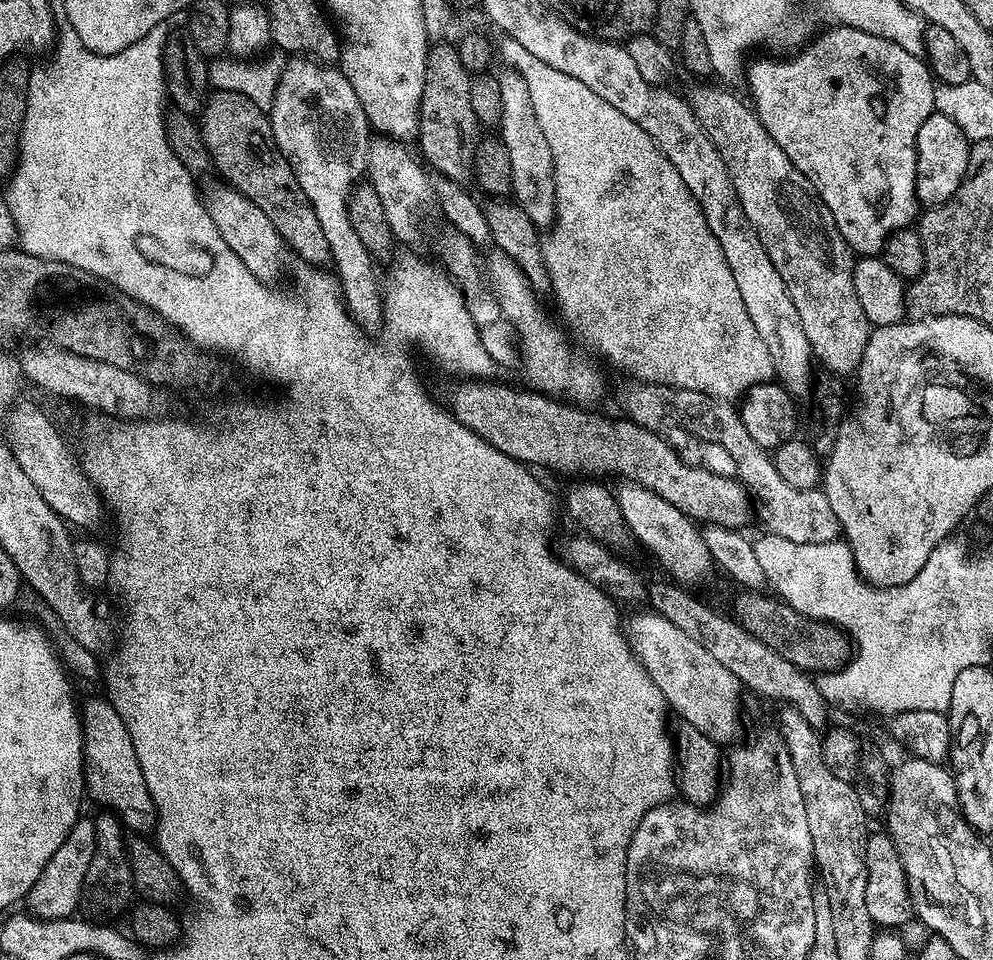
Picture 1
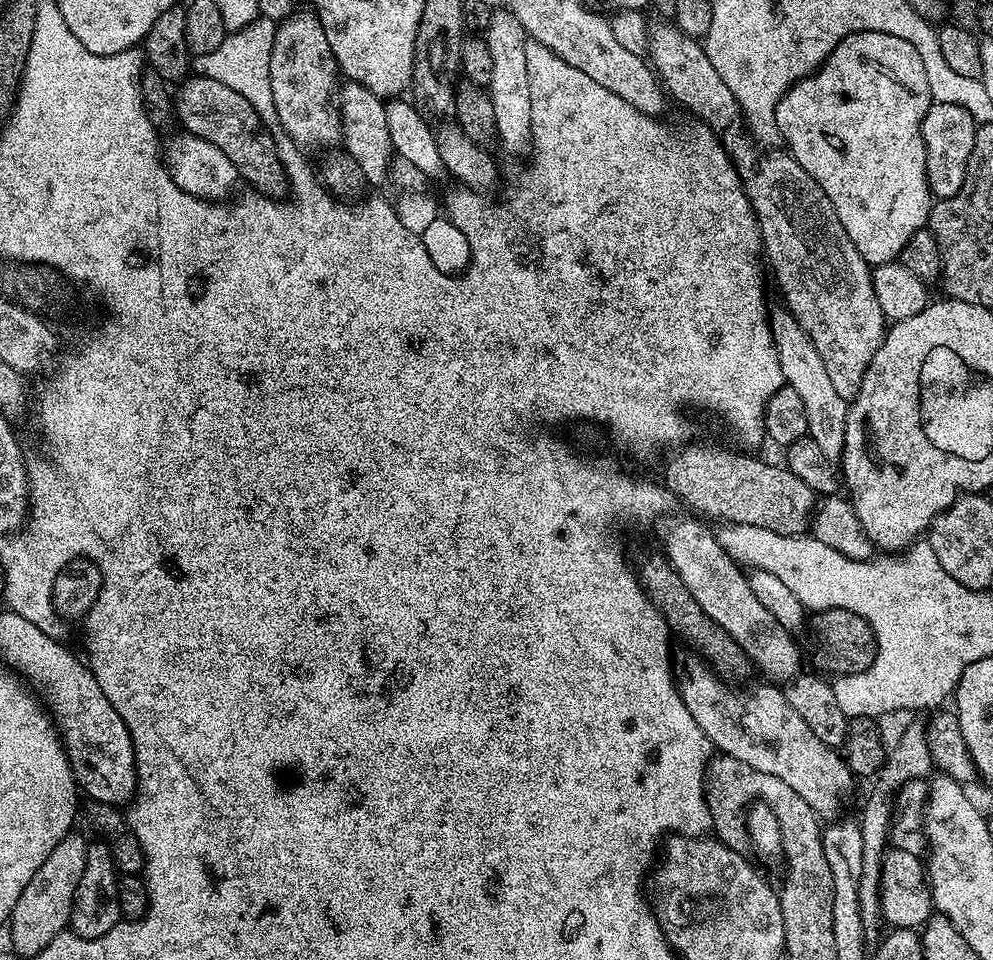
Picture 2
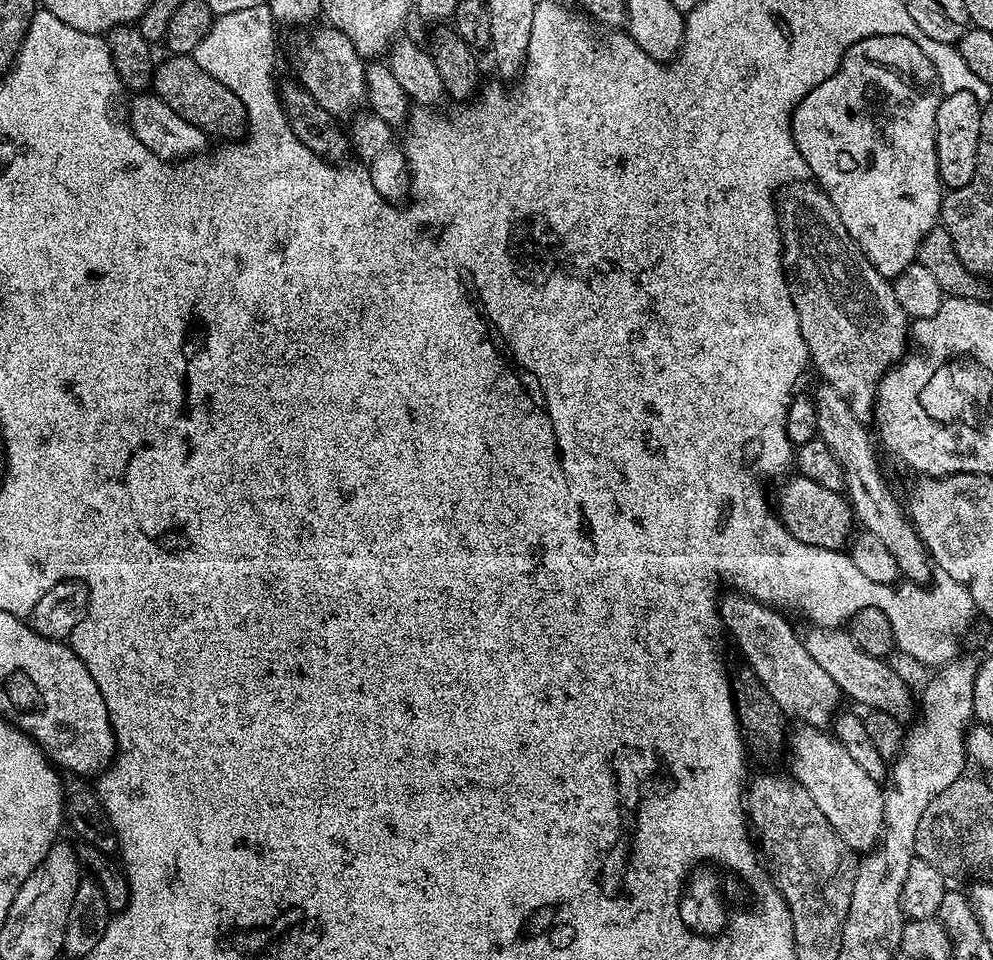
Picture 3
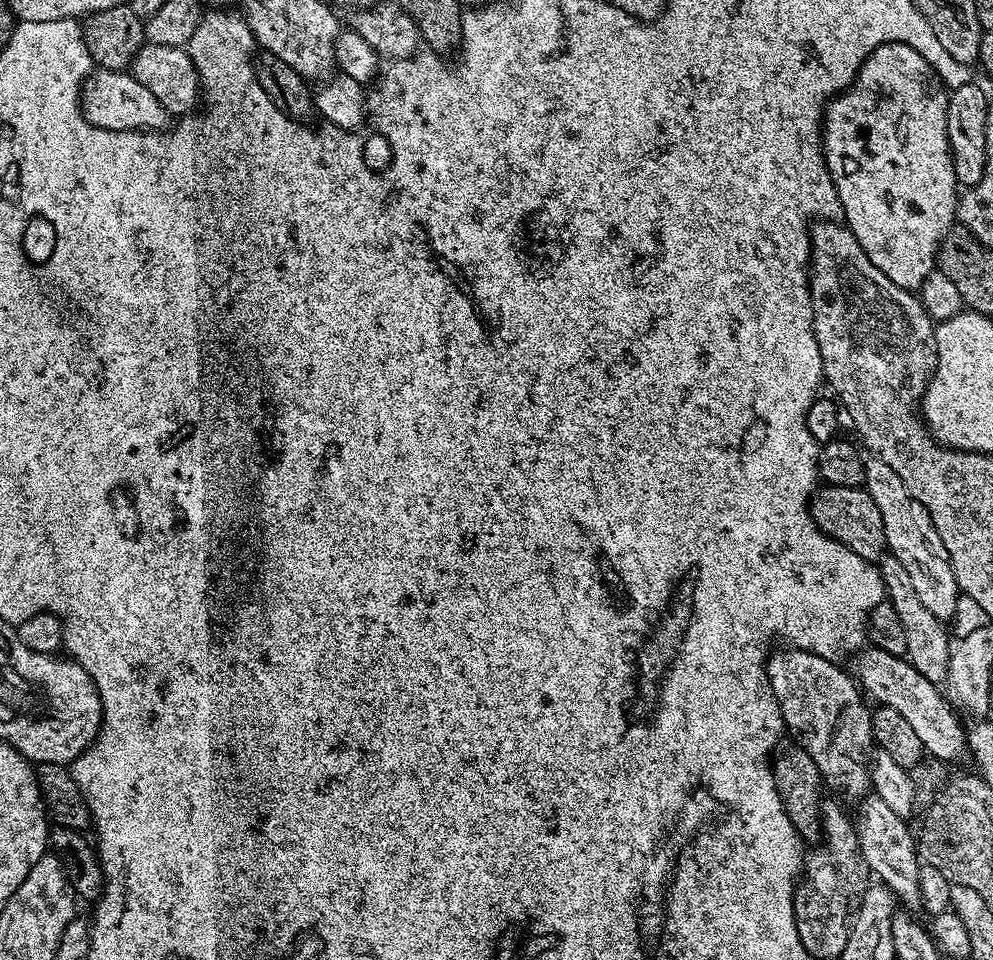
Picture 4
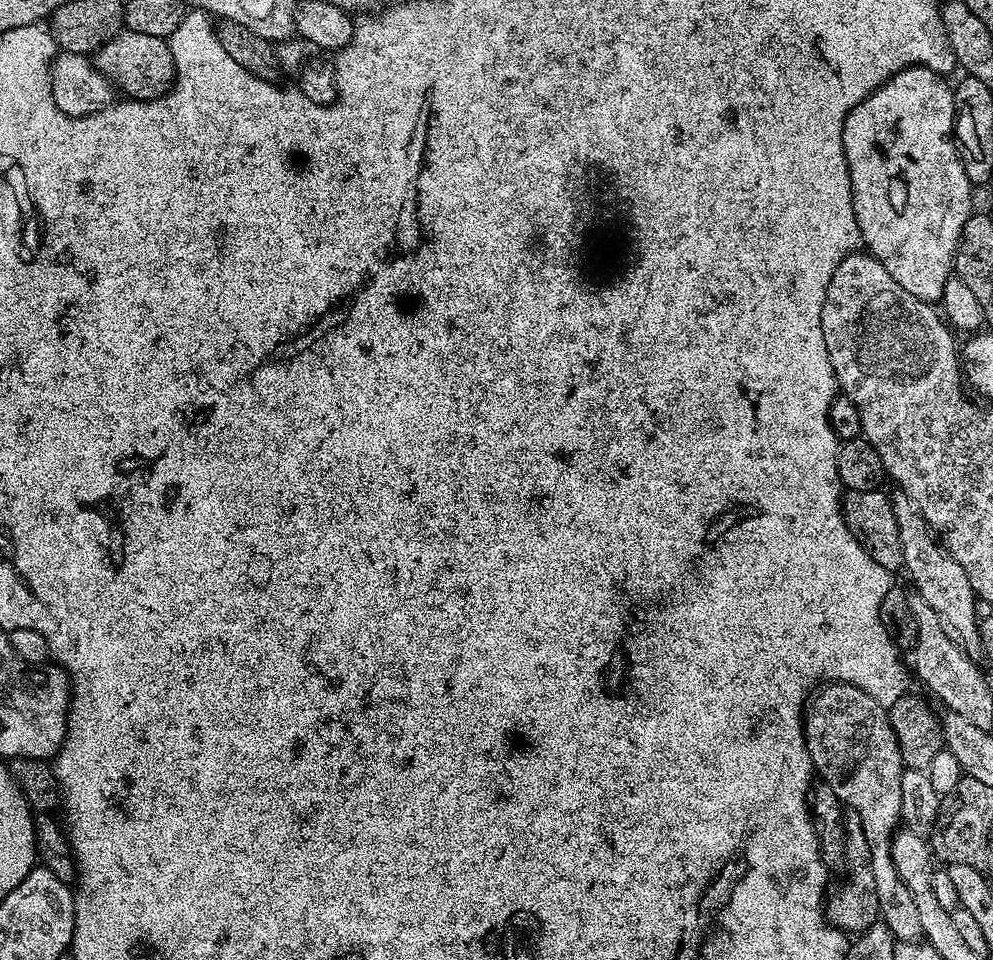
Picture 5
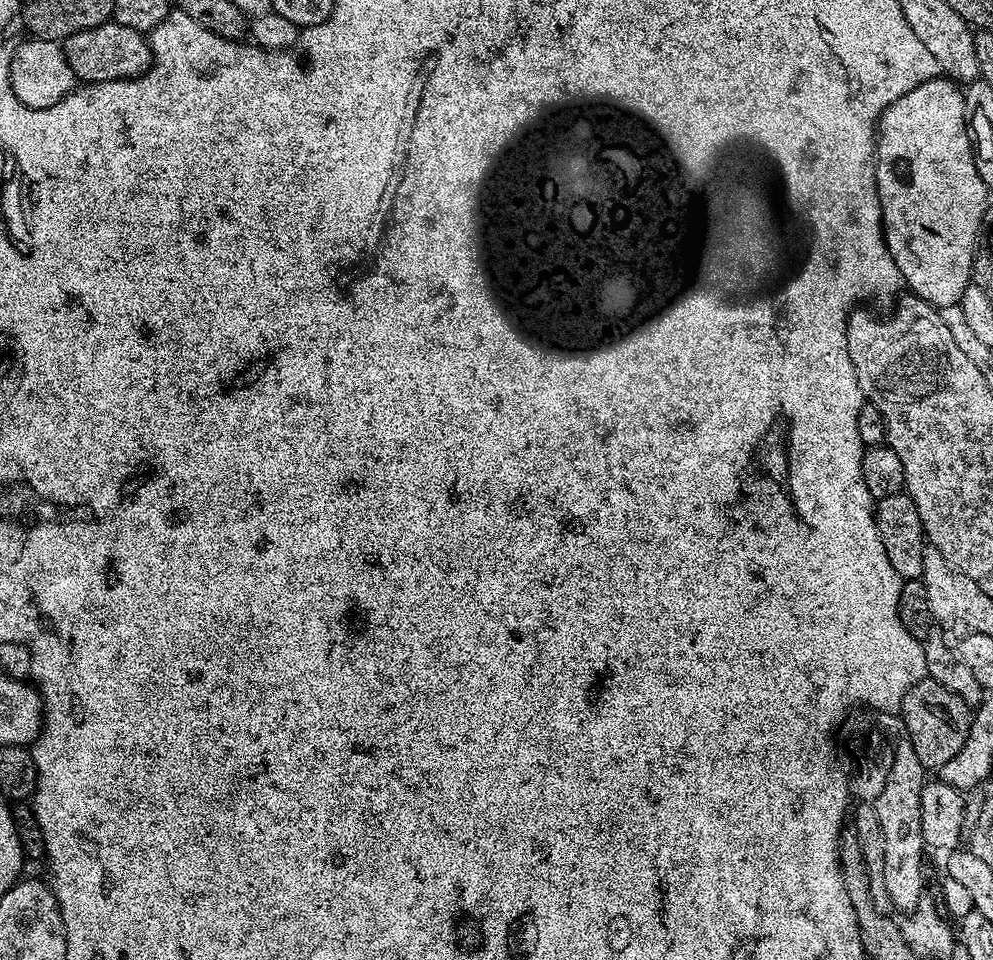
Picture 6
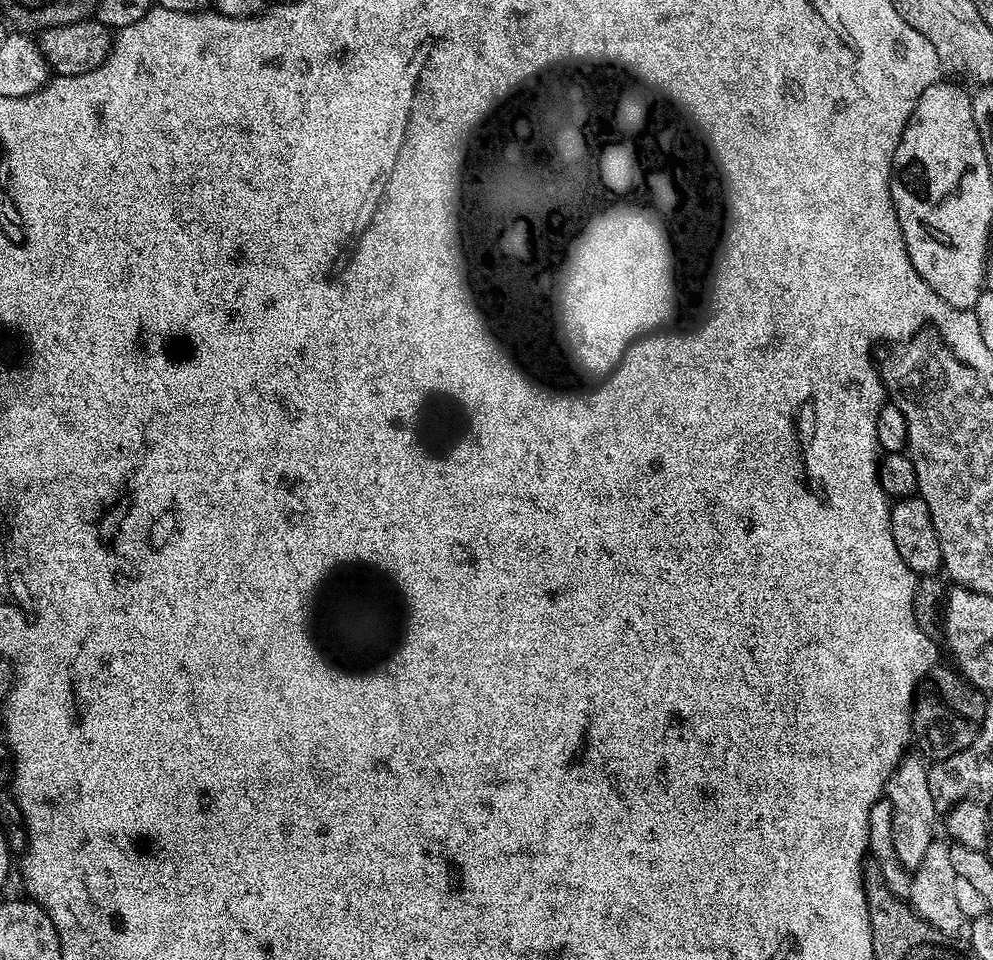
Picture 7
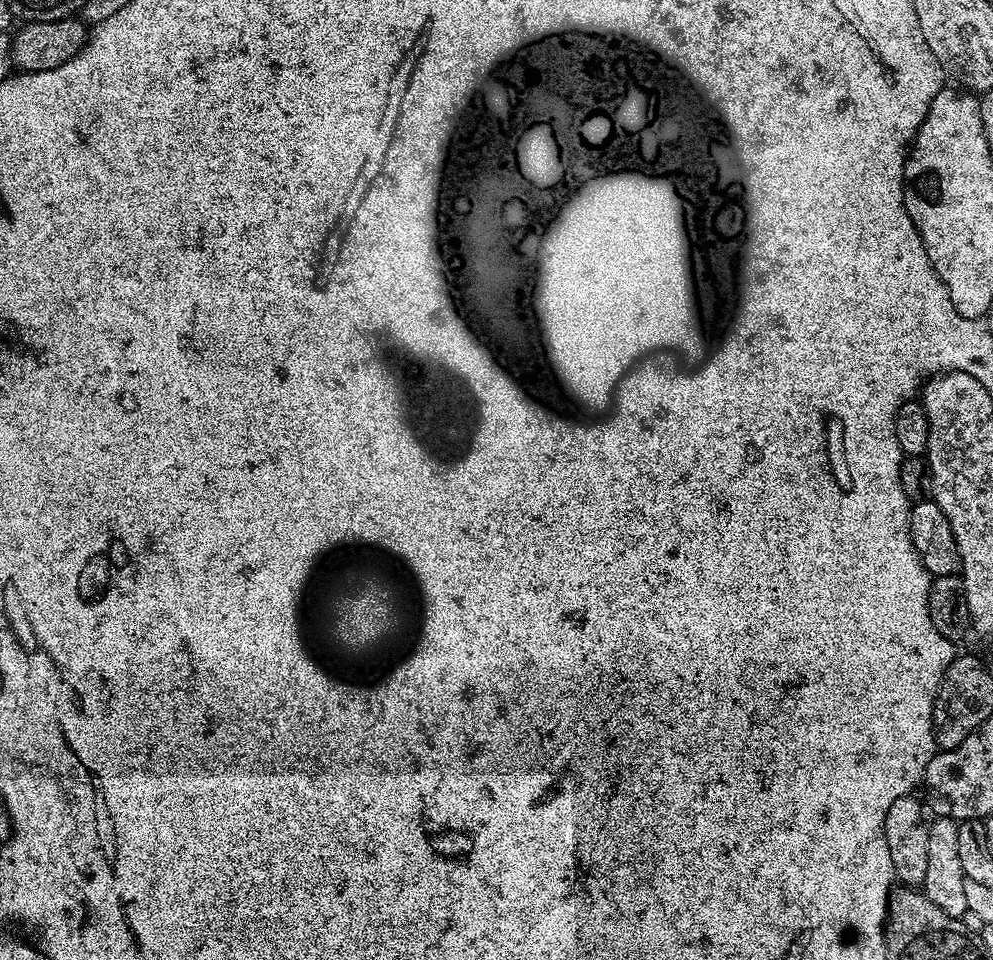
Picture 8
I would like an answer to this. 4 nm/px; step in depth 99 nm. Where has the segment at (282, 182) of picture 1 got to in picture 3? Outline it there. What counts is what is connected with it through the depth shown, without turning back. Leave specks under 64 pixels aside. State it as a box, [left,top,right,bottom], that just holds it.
[152,54,248,142]

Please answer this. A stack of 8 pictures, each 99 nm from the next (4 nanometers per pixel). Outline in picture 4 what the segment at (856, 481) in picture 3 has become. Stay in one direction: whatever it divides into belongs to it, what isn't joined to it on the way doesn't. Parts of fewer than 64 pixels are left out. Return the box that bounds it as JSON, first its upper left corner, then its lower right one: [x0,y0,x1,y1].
[863,458,962,622]

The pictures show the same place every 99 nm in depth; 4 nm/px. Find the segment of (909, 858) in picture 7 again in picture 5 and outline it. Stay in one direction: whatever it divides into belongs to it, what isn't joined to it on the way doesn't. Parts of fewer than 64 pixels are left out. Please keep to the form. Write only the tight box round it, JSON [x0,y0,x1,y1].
[804,682,924,941]

